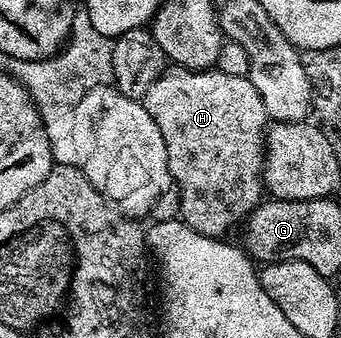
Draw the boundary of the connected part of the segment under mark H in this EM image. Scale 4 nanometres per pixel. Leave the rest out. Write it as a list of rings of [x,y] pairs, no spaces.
[[[171,64],[141,101],[161,128],[168,172],[180,193],[182,221],[210,238],[227,236],[265,198],[263,159],[269,119],[257,88],[250,78],[229,76],[217,68],[187,70]]]

